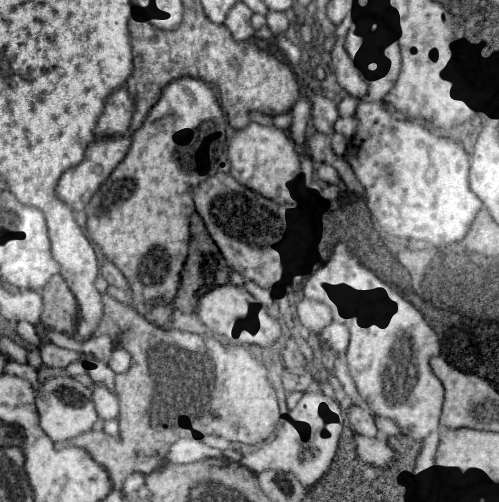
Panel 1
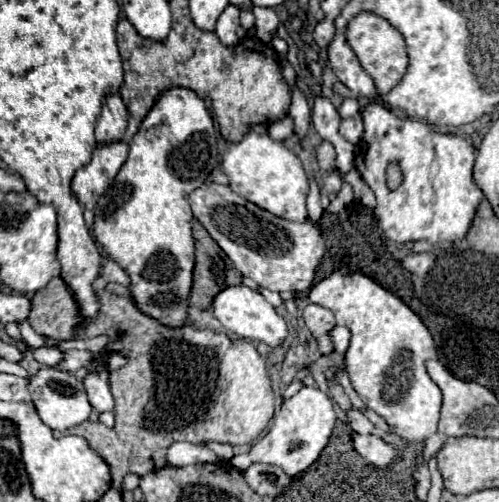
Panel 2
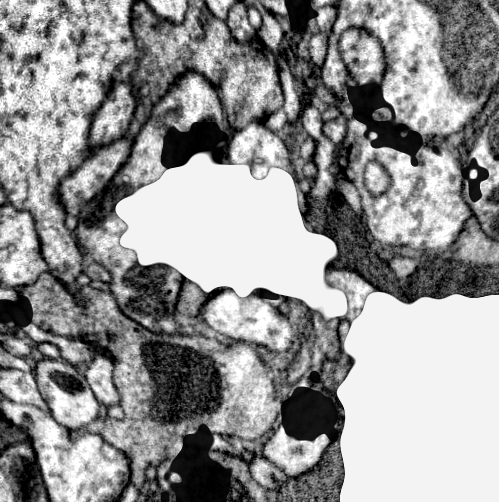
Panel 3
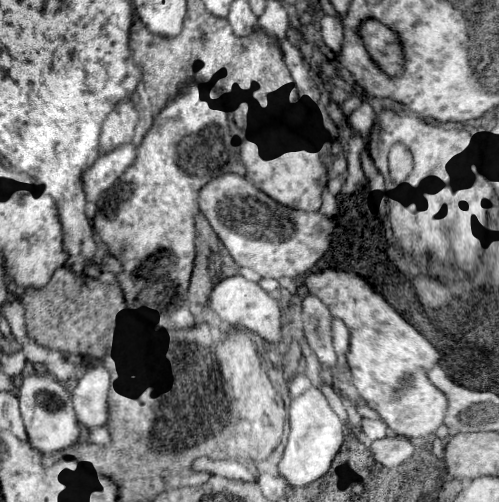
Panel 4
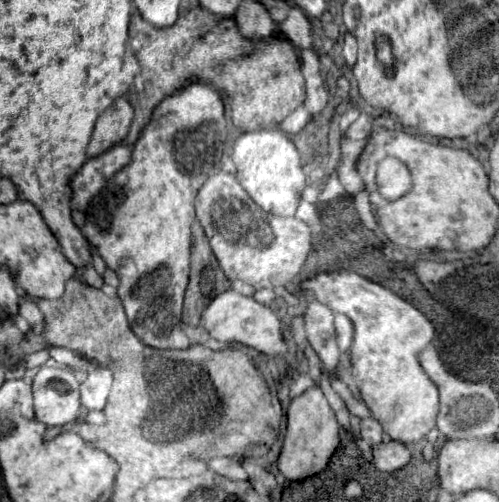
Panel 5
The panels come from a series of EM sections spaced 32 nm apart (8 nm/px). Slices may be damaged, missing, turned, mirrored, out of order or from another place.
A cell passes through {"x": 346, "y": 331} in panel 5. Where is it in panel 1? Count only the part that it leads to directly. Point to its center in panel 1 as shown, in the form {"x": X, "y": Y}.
{"x": 336, "y": 334}

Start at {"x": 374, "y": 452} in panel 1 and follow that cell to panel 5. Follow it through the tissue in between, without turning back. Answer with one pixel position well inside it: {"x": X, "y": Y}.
{"x": 389, "y": 457}

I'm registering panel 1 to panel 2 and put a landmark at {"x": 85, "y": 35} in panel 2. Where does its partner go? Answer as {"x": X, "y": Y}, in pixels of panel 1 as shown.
{"x": 99, "y": 35}

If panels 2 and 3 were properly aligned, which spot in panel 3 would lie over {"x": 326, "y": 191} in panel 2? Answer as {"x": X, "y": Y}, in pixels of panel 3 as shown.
{"x": 306, "y": 177}

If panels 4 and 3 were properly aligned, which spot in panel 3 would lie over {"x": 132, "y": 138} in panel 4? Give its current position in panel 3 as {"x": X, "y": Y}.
{"x": 127, "y": 136}

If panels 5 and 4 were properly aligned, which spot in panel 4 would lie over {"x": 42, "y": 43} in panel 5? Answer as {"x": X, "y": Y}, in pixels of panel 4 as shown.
{"x": 31, "y": 55}

